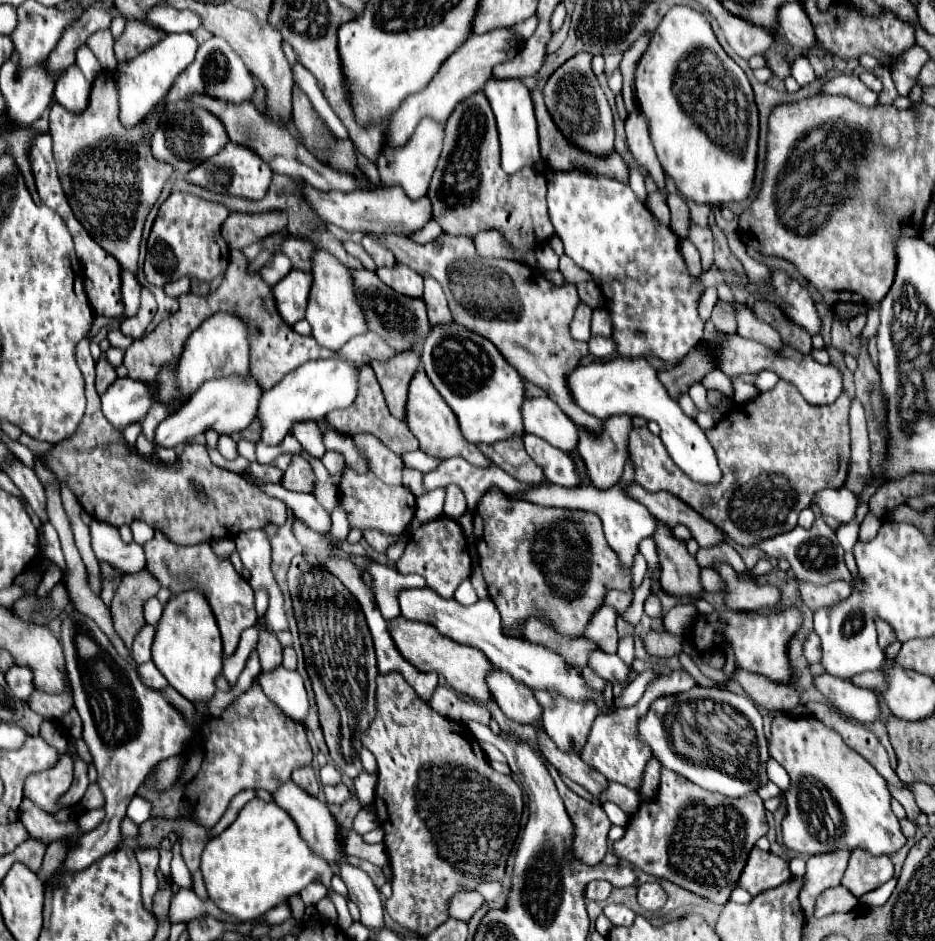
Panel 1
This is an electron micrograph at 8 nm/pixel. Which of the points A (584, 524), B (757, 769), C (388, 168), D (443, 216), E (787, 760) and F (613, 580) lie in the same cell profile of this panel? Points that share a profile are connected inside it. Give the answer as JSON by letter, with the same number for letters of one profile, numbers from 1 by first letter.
{"A":1,"B":2,"C":3,"D":4,"E":5,"F":1}

